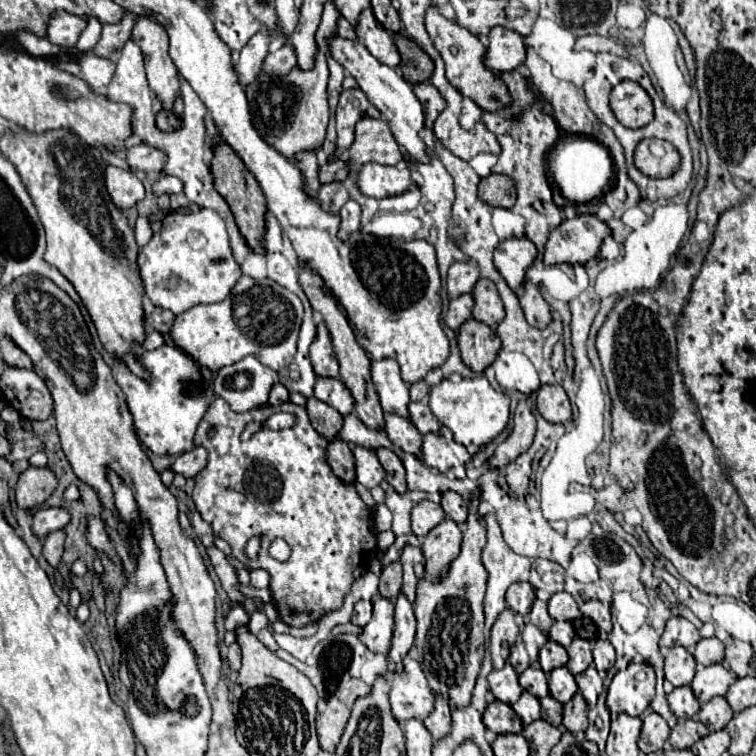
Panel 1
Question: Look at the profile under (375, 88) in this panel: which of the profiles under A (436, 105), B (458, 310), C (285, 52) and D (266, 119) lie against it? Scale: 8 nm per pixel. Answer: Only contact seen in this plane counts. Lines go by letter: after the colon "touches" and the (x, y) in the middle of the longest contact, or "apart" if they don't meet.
A: touches (420, 103)
B: apart
C: apart
D: touches (328, 43)

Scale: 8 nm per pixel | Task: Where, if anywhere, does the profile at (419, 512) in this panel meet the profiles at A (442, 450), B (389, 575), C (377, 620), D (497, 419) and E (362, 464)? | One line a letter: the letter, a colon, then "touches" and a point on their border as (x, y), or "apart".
A: apart
B: apart
C: apart
D: apart
E: apart

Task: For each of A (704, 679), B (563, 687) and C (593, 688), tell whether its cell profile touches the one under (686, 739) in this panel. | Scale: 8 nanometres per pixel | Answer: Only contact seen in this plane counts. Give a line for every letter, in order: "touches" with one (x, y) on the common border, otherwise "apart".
A: apart
B: apart
C: apart

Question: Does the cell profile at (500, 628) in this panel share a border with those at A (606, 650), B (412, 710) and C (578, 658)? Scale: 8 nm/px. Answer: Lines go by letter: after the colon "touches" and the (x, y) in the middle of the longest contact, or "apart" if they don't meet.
A: apart
B: apart
C: apart

